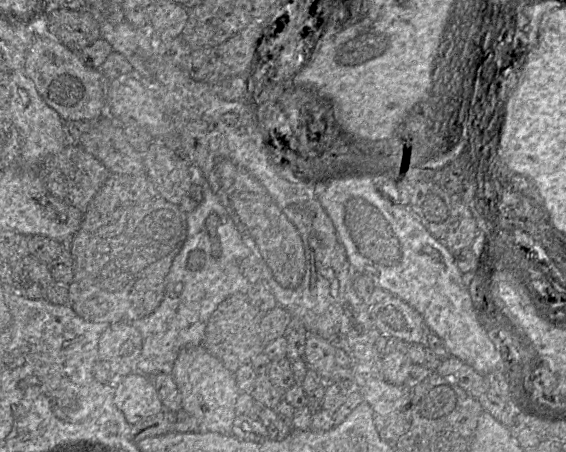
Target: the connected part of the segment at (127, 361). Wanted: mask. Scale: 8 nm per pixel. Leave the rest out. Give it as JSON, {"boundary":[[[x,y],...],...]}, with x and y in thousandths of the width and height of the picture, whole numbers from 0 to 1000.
{"boundary":[[[230,712],[196,717],[177,743],[173,796],[189,805],[201,832],[223,832],[239,819],[251,748]]]}

